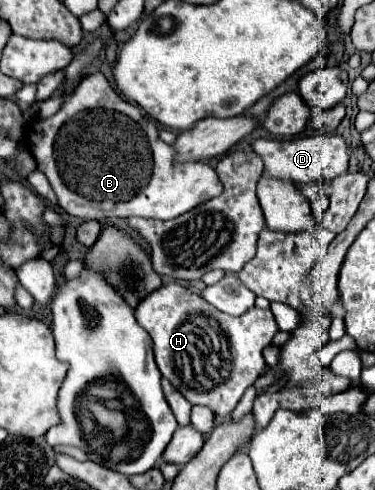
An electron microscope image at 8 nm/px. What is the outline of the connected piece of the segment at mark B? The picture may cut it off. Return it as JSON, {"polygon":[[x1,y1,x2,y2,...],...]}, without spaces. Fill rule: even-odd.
{"polygon":[[103,73,87,75,87,77,77,85,77,89,71,93,71,97,65,101,63,109,59,109,53,117,33,119,33,121,27,125,27,129,25,129,25,139,27,139,27,143,29,143,31,153,35,155,35,151,37,151,37,163,39,163,37,169,47,175,47,179,49,179,55,195,57,195,59,207,65,209,69,215,75,215,75,217,79,217,79,219,97,219,97,221,101,221,101,219,111,219,111,217,153,217,153,219,163,219,163,221,167,221,167,219,175,219,175,217,191,211,193,207,209,201,211,197,219,197,221,191,223,191,223,183,221,183,219,175,215,173,215,169,213,169,211,165,201,163,201,161,199,161,199,163,177,163,177,161,173,159,173,147,167,145,167,143,163,143,163,141,159,139,155,123,153,123,151,119,147,119,137,105,127,103,127,101,113,89,113,85,107,81,107,77,105,77]]}

